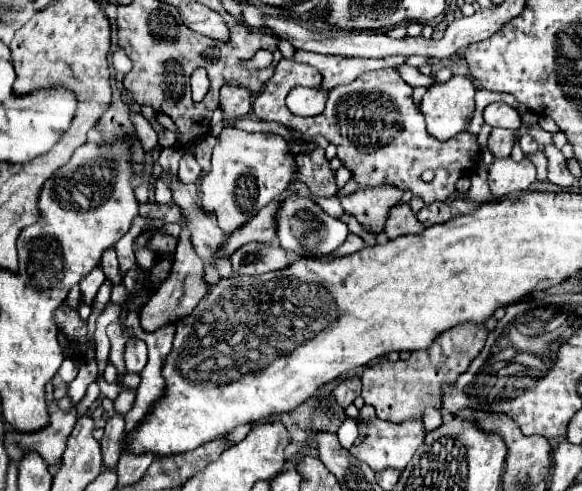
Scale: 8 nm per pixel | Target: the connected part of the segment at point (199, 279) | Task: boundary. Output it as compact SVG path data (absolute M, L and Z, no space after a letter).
M181 222L181 234L179 234L179 244L175 252L175 262L171 268L171 276L163 280L157 288L157 294L151 296L151 300L143 306L139 318L141 318L141 328L145 332L155 332L167 324L177 324L179 320L187 318L193 308L199 304L199 300L207 294L207 282L205 282L205 270L203 270L203 260L195 254L193 244L191 244L191 232L185 222Z

